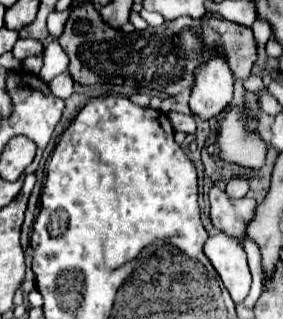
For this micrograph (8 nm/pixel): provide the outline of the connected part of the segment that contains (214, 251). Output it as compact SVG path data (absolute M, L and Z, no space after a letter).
M217 232L209 236L203 250L223 280L233 302L243 302L251 288L251 272L247 266L247 254L239 240L227 236L225 232Z

